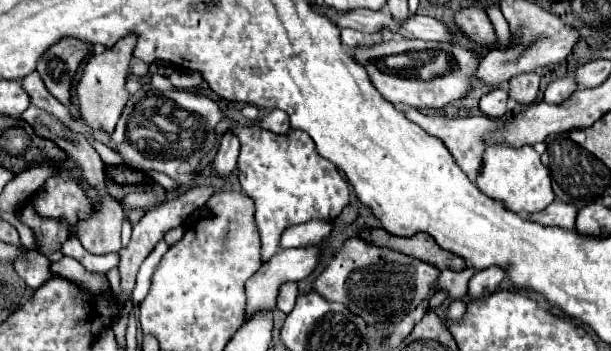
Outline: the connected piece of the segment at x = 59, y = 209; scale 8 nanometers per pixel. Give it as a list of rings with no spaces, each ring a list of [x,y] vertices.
[[[64,167],[54,177],[50,177],[42,189],[38,189],[28,203],[34,205],[40,217],[50,217],[66,221],[68,237],[76,237],[76,227],[94,215],[96,205],[80,187],[74,171]]]

